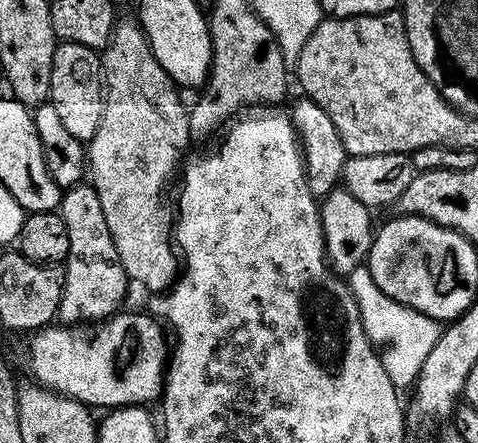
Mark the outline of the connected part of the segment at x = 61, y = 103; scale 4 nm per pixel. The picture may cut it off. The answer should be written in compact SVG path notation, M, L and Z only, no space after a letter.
M59 42L52 57L51 89L49 102L56 109L64 129L72 133L72 137L89 141L96 133L96 125L100 125L102 112L102 61L99 52L93 47Z

